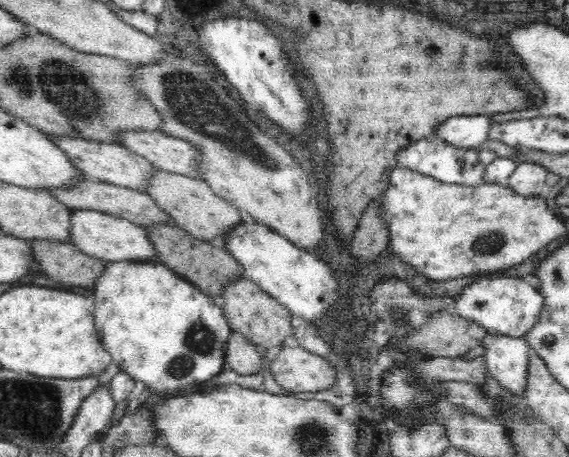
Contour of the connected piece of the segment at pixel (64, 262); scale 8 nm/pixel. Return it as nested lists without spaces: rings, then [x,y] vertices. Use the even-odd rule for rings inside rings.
[[[34,239],[27,243],[36,257],[36,268],[58,283],[92,286],[108,265],[80,251],[70,241]]]

